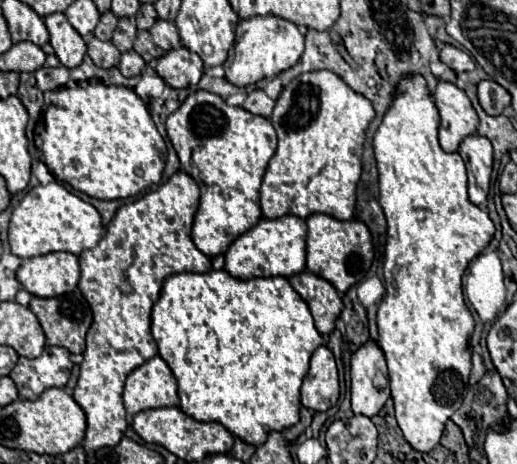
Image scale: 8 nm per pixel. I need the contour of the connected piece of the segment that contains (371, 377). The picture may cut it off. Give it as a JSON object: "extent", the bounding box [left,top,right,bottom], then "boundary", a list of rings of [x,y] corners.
{"extent":[351,340,389,418],"boundary":[[[367,340],[351,356],[351,406],[355,414],[373,418],[389,398],[389,374],[383,350]]]}

